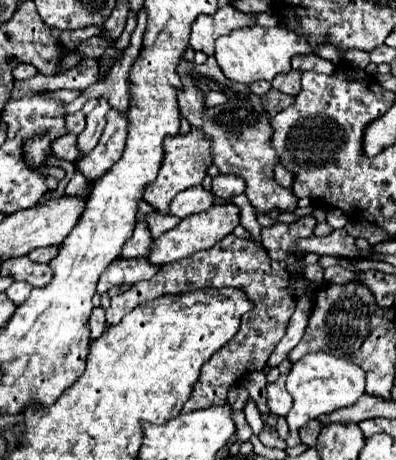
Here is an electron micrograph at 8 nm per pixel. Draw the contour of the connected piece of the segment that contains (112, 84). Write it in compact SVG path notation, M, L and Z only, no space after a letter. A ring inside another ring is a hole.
M127 46L125 56L121 62L115 62L113 68L107 72L107 76L89 86L83 93L73 102L65 104L64 109L68 114L79 111L84 104L90 99L105 98L113 108L125 112L129 110L131 104L131 68L135 64L139 56L139 50L135 50L133 46Z

